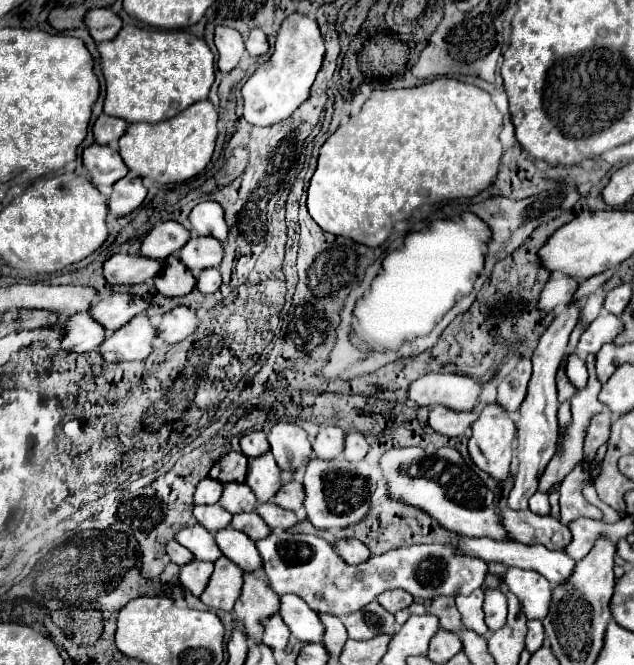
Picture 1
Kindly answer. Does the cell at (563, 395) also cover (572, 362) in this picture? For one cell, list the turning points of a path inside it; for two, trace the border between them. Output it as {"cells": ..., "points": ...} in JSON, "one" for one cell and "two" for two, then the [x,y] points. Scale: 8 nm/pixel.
{"cells":"two","points":[[567,354],[562,366],[565,369],[566,377],[572,382],[572,385],[577,387],[577,390]]}

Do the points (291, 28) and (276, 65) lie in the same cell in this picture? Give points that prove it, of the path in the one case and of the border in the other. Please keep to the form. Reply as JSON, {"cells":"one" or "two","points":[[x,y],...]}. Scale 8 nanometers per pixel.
{"cells":"one","points":[[283,47]]}

